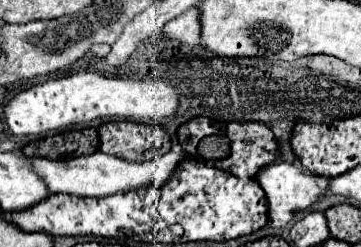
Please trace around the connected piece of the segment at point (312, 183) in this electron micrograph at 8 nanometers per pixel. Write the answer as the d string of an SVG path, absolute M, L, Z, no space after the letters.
M287 162L269 164L257 174L257 180L259 180L261 188L267 194L271 228L283 228L285 224L291 222L295 212L307 210L311 204L319 202L321 198L325 198L329 194L329 178L321 178L321 176L315 176L315 174L309 174L299 164L287 164Z

